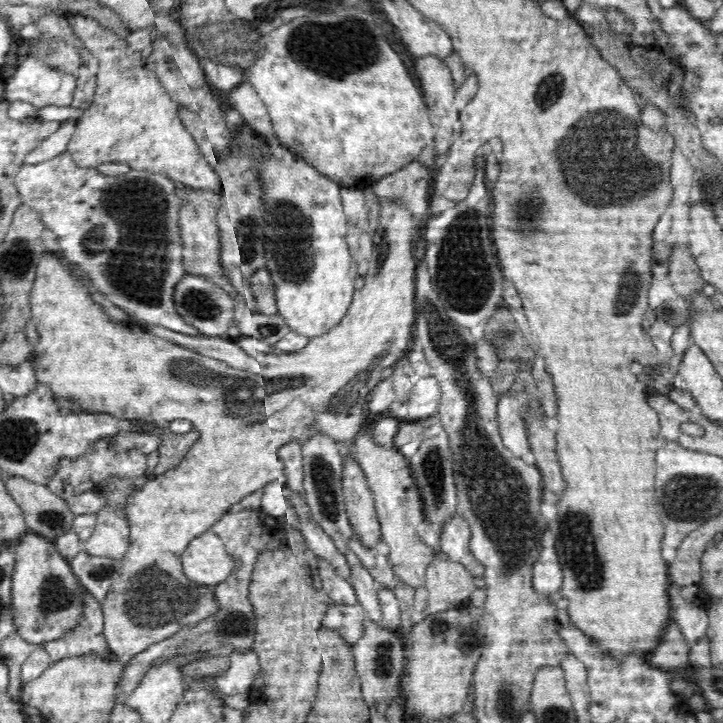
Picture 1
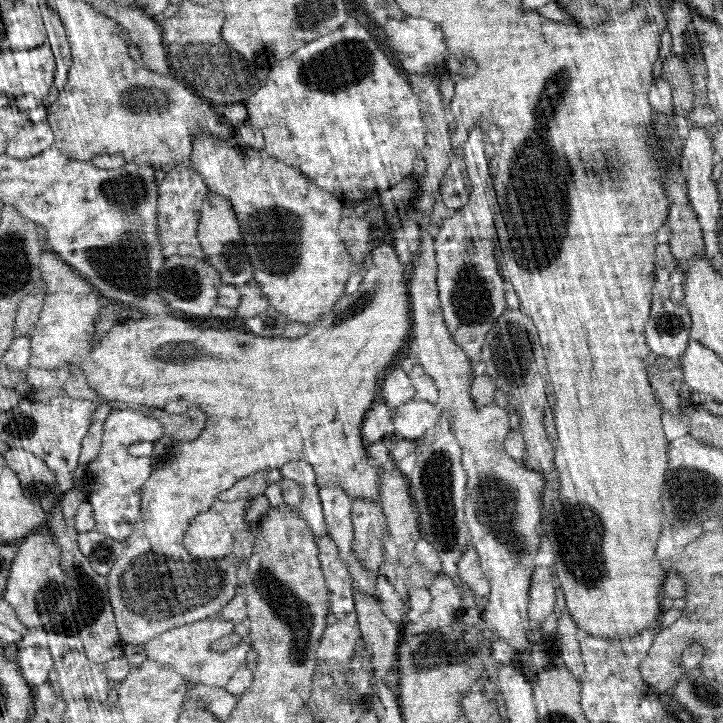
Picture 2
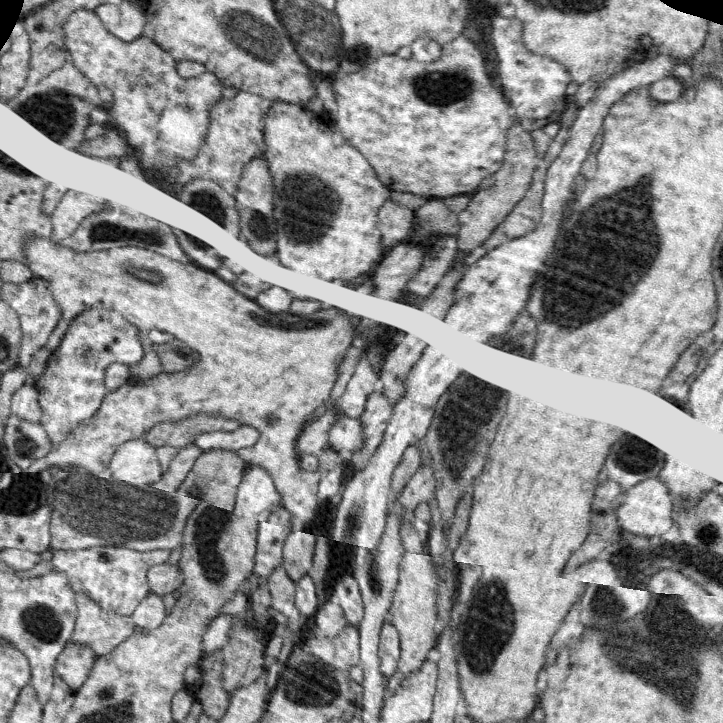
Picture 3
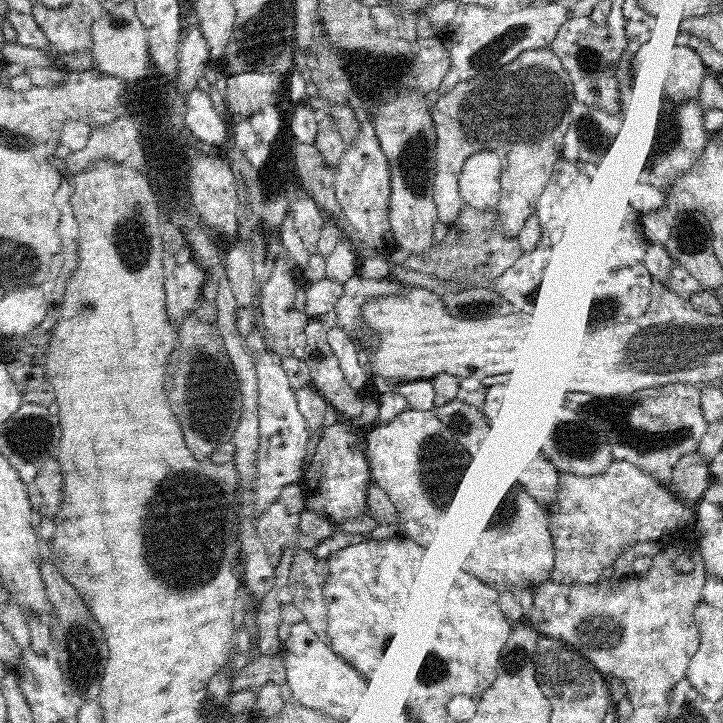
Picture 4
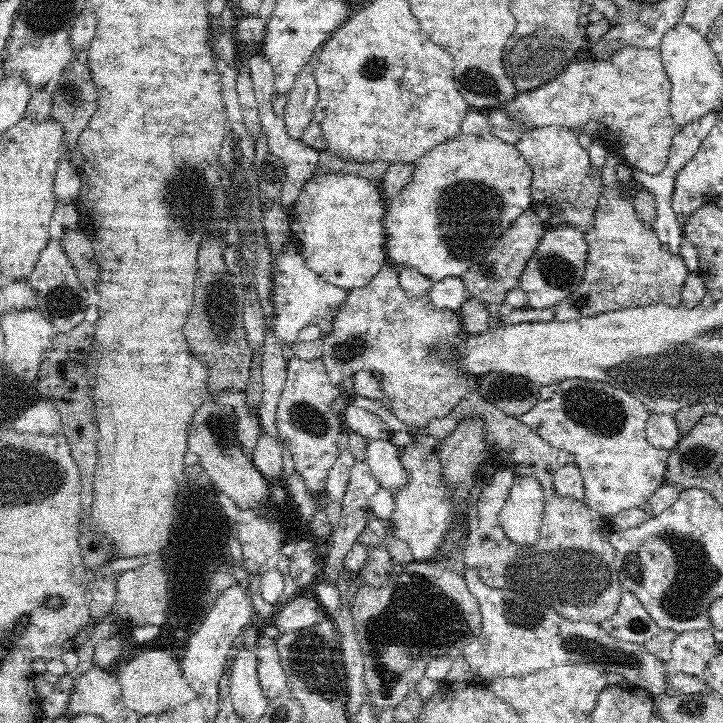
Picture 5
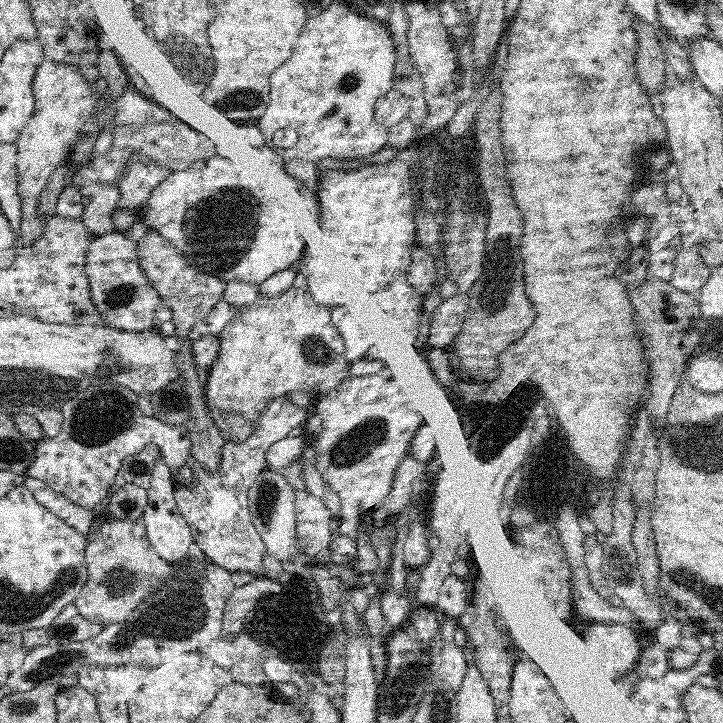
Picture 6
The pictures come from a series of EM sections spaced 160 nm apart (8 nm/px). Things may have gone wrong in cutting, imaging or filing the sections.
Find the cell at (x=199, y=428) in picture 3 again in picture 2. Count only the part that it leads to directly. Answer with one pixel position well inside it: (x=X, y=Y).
(x=253, y=486)

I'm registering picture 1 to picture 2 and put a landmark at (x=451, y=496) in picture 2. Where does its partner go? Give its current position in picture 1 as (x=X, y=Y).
(x=447, y=480)

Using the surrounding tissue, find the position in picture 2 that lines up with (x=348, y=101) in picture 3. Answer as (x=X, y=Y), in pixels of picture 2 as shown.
(x=264, y=115)

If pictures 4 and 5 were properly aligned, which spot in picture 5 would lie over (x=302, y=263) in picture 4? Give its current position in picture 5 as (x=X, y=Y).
(x=330, y=452)

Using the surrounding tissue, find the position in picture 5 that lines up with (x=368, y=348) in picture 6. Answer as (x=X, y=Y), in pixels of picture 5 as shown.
(x=315, y=328)

